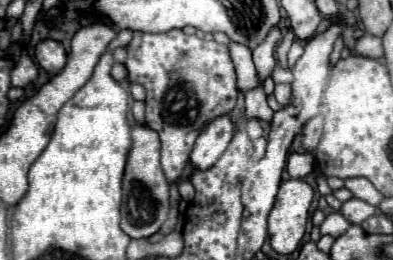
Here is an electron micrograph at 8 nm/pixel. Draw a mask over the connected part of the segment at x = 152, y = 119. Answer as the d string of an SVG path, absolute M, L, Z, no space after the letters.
M170 30L166 34L146 34L134 32L134 38L128 46L128 60L126 68L130 74L130 82L138 82L146 88L146 124L160 132L162 140L162 170L170 184L174 184L186 168L188 156L196 142L198 134L202 132L216 116L230 114L236 106L238 90L236 90L236 74L234 64L230 60L228 48L214 40L202 40L198 36L188 36L182 30Z

